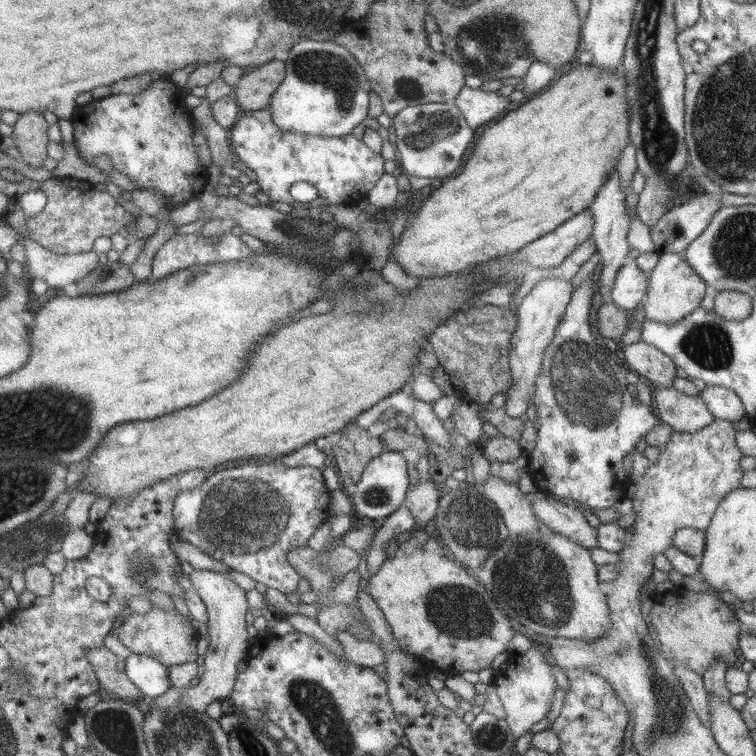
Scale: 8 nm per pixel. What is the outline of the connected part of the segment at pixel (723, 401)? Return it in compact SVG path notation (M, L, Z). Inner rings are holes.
M708 385L699 395L714 418L735 424L745 417L744 405L731 389L721 385Z

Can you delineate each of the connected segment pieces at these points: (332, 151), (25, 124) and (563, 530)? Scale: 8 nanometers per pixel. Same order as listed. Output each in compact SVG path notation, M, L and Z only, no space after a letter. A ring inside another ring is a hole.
M267 107L257 111L241 111L230 129L228 142L235 158L255 173L260 192L271 201L305 208L319 208L328 204L354 205L365 198L384 173L384 159L361 139L352 134L321 138L299 132L281 132L273 124ZM294 182L312 184L317 190L315 199L306 204L292 201L289 186Z
M33 110L19 113L12 126L10 137L27 167L39 168L47 156L47 126L43 116Z
M538 489L526 492L537 522L545 524L556 535L567 537L587 550L597 547L597 529L589 526L581 511L569 507Z

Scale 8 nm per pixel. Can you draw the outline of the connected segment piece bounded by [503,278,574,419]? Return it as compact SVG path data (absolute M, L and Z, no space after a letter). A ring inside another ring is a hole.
M545 278L531 288L531 291L523 297L521 304L517 307L518 324L510 339L511 351L507 360L511 373L511 386L503 392L506 394L503 410L508 417L514 419L525 414L527 404L534 392L535 379L541 371L543 352L554 338L555 328L562 320L573 292L569 281L559 278Z

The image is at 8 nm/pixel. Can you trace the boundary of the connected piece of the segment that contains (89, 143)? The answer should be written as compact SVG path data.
M168 77L153 80L145 89L135 94L113 94L101 99L92 99L84 105L76 105L70 122L73 128L73 142L79 158L83 163L95 163L95 157L105 154L109 166L135 182L137 189L155 190L163 196L163 202L169 208L183 205L187 200L197 197L207 184L205 167L199 163L191 136L196 134L193 128L192 111L185 106L187 94L181 91Z

